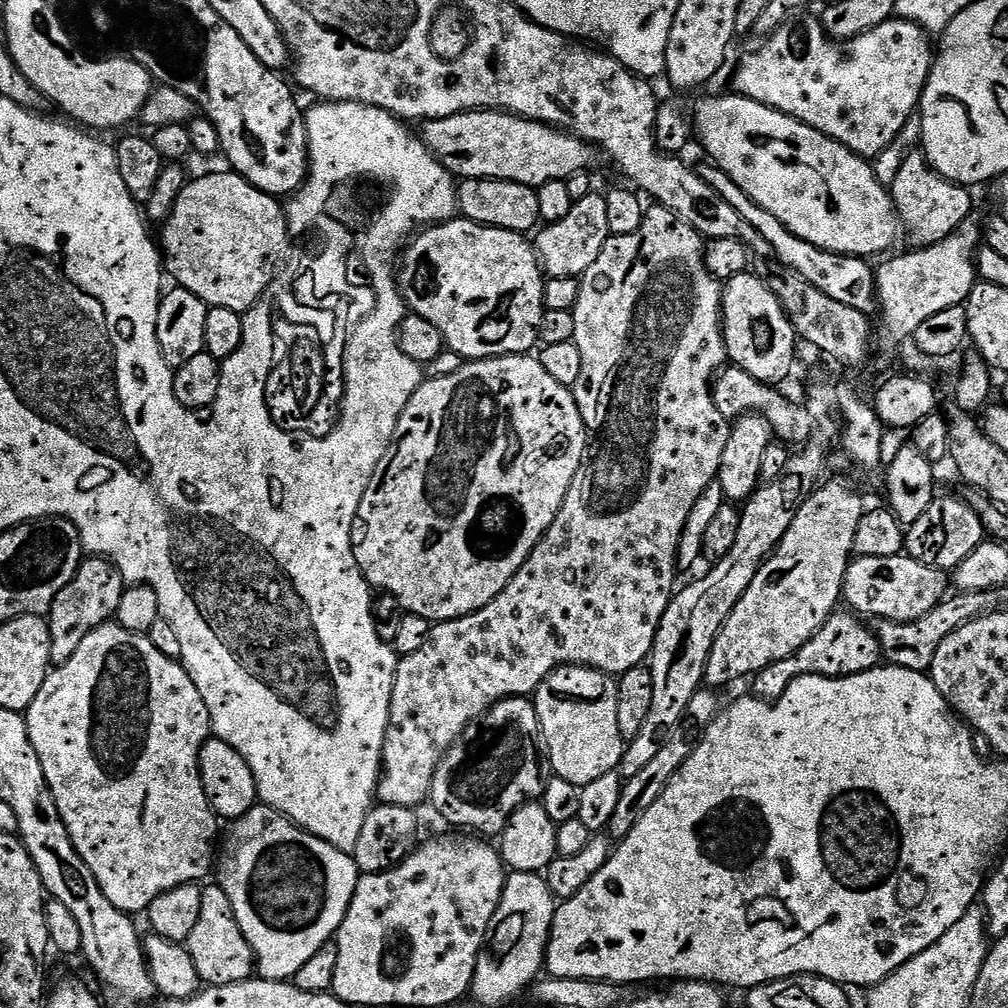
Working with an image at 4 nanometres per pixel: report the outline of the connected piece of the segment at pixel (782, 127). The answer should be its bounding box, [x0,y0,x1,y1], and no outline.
[694,94,898,258]

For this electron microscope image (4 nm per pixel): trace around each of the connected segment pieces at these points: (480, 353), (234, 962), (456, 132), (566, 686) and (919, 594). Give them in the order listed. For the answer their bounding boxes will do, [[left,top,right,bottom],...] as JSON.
[[398,218,546,361],[186,882,254,986],[422,110,593,188],[534,664,626,786],[842,555,949,622]]

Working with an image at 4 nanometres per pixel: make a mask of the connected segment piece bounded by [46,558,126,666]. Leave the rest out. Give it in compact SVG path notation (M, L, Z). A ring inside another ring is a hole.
M88 558L81 563L80 569L62 586L58 598L46 617L50 630L50 658L53 665L59 666L70 662L74 650L82 646L86 634L93 632L98 626L109 623L118 610L118 601L125 590L122 574L109 560Z

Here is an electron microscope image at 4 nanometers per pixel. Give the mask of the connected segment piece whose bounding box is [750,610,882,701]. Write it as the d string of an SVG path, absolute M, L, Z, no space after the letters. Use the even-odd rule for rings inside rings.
M837 610L832 617L816 631L814 638L806 642L790 658L782 658L751 677L751 695L760 700L774 701L786 694L786 686L794 682L794 678L803 676L853 676L877 667L881 663L882 653L875 631L867 628L859 615L848 610Z

